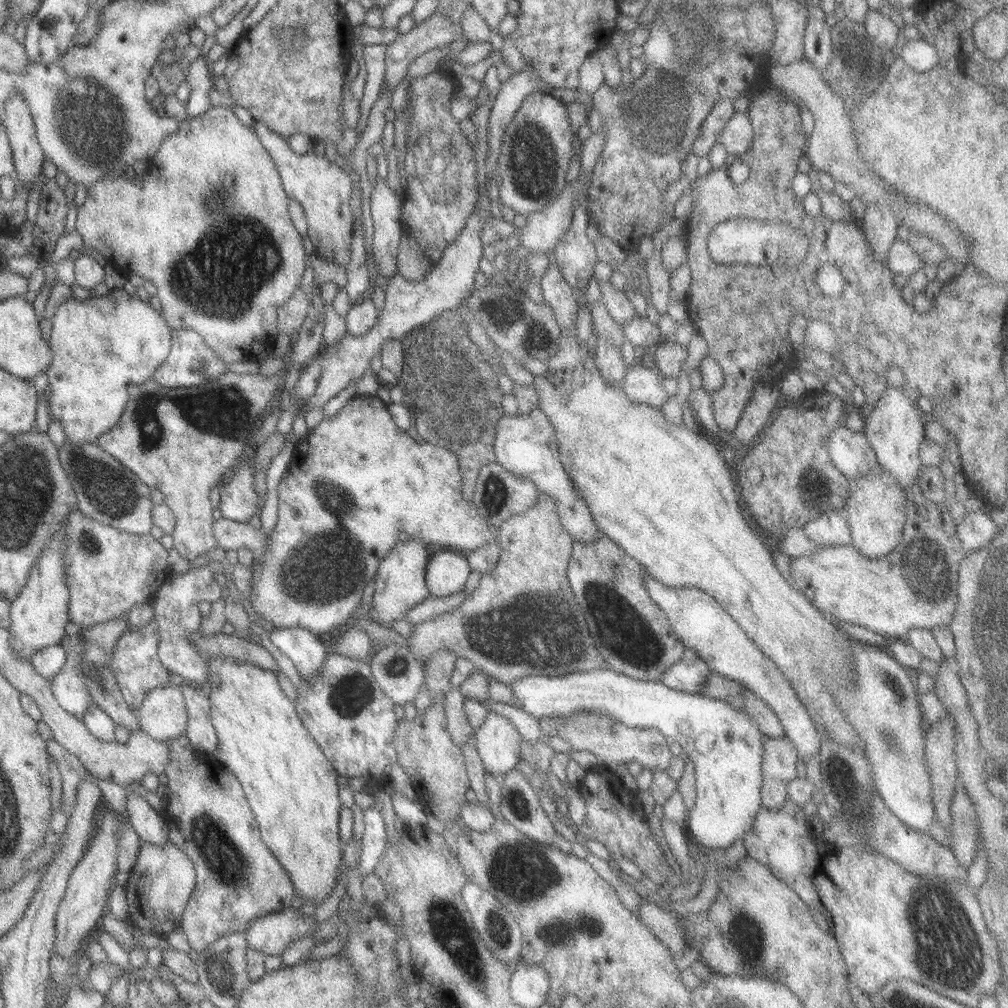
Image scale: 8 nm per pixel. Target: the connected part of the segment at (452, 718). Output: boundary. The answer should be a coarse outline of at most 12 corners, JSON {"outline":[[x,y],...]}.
{"outline":[[450,687],[442,707],[448,733],[462,750],[474,736],[463,710],[464,696]]}

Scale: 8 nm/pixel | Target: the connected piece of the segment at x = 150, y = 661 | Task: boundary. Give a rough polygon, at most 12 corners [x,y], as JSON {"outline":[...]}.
{"outline":[[151,619],[116,640],[107,668],[136,709],[167,686]]}

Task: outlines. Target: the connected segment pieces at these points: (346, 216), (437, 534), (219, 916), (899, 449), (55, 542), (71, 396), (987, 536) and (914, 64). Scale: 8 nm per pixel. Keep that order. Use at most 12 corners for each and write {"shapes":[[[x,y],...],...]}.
{"shapes":[[[255,122],[315,256],[345,268],[351,178],[313,148],[301,155]],[[353,396],[294,446],[249,604],[314,635],[359,614],[403,532],[497,530],[449,448]],[[184,734],[163,814],[191,861],[191,952],[291,907],[237,779]],[[897,387],[863,418],[881,472],[917,480],[924,424]],[[68,514],[8,610],[10,648],[28,660],[68,622]],[[122,288],[57,305],[47,400],[95,443],[168,355],[160,312]],[[981,510],[964,513],[954,532],[966,552],[984,548],[997,525]],[[923,39],[899,45],[898,58],[914,72],[937,67],[935,49]]]}

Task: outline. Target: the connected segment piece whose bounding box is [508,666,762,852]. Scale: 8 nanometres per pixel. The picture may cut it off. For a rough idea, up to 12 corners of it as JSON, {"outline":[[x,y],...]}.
{"outline":[[607,666],[509,681],[533,718],[604,712],[693,763],[688,835],[739,842],[762,734],[723,700]]}

